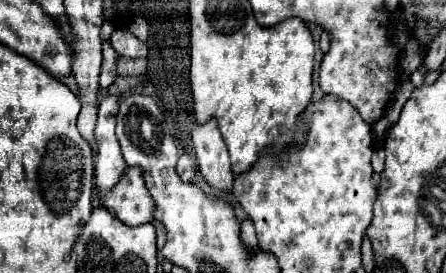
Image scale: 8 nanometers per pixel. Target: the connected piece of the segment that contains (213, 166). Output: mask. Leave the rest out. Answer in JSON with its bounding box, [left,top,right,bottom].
[192,120,234,192]

